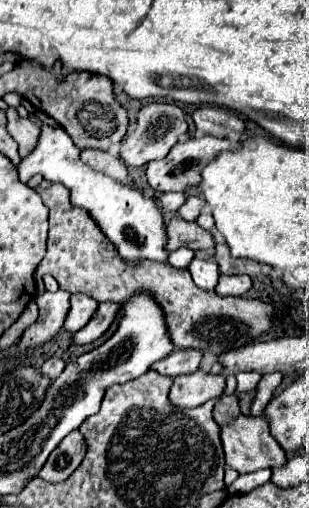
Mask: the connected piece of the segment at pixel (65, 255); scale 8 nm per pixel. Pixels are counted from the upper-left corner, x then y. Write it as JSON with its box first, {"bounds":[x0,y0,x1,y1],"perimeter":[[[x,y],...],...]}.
{"bounds":[34,180,272,354],"perimeter":[[[42,180],[42,184],[36,186],[36,192],[50,210],[48,252],[34,272],[38,294],[44,292],[44,274],[52,274],[62,290],[70,294],[92,294],[98,302],[126,304],[134,294],[148,292],[162,308],[168,334],[178,350],[198,348],[202,352],[220,354],[220,350],[232,350],[252,342],[272,326],[272,322],[268,322],[268,306],[264,306],[264,302],[202,290],[192,282],[188,270],[178,270],[168,262],[124,262],[116,246],[104,238],[90,214],[84,208],[70,204],[70,190],[58,182]]]}

